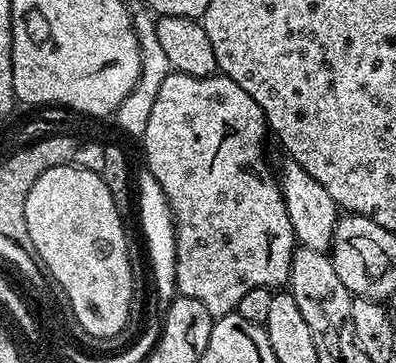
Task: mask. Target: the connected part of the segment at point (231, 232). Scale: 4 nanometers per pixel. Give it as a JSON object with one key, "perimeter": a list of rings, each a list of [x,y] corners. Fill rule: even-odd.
{"perimeter":[[[171,71],[160,85],[160,92],[153,103],[152,114],[149,115],[148,128],[140,137],[142,148],[146,151],[145,167],[155,175],[156,180],[163,187],[167,196],[167,202],[174,213],[175,234],[178,237],[178,249],[176,250],[176,282],[177,295],[196,298],[196,302],[204,302],[204,310],[212,317],[227,316],[237,309],[240,298],[248,294],[253,288],[269,288],[278,290],[289,281],[290,267],[294,257],[296,241],[292,222],[288,222],[288,206],[284,206],[282,191],[278,185],[277,175],[266,164],[254,164],[262,156],[262,147],[268,140],[268,125],[266,116],[260,110],[260,106],[232,78],[221,74],[213,76],[193,76],[183,72]]]}

